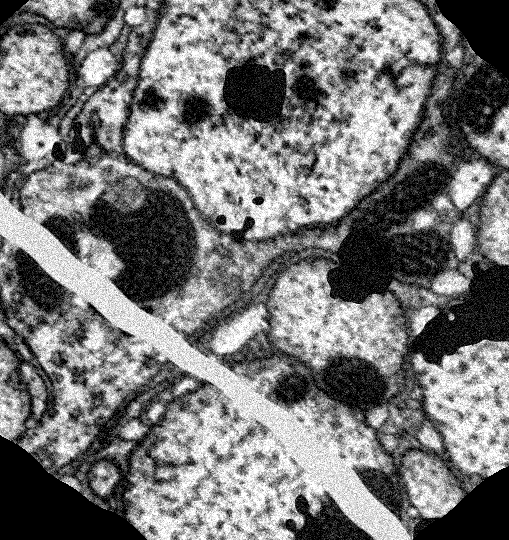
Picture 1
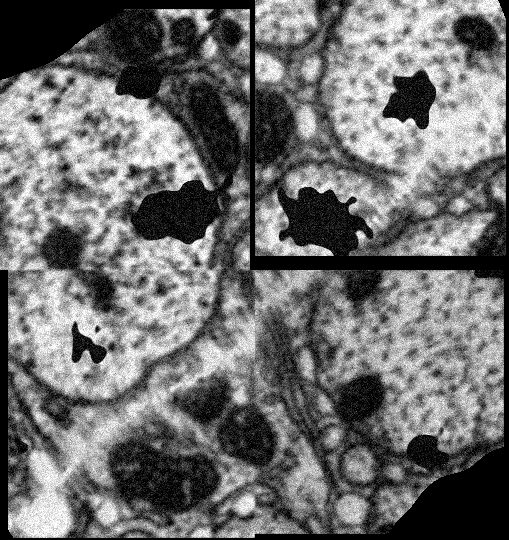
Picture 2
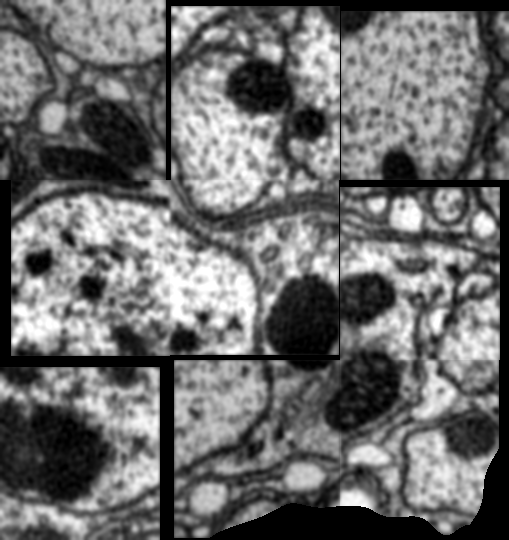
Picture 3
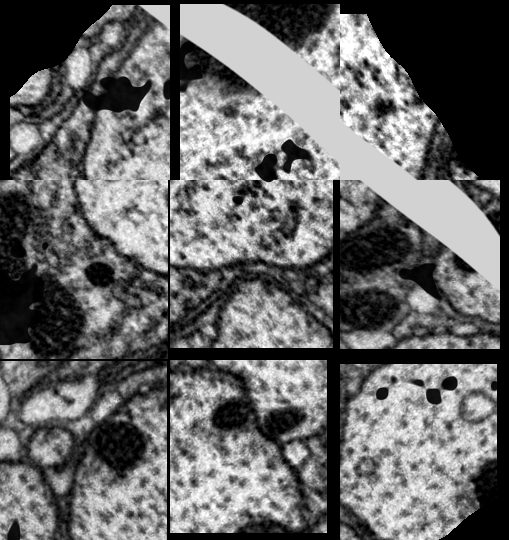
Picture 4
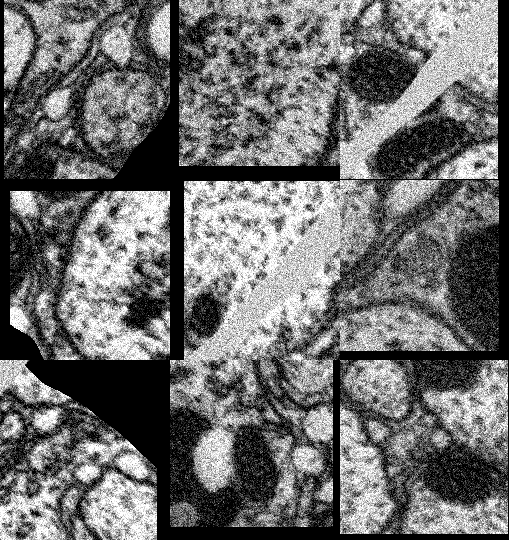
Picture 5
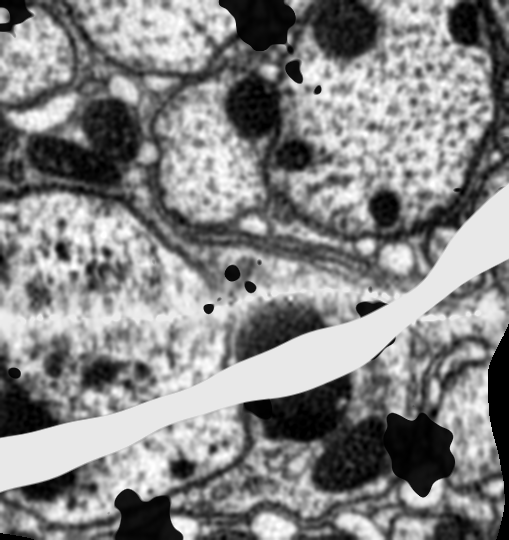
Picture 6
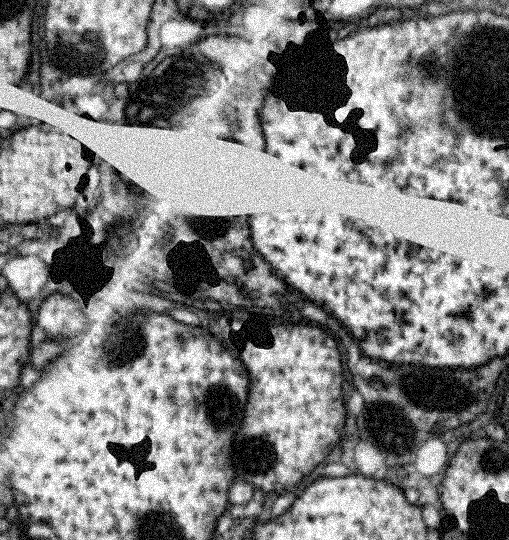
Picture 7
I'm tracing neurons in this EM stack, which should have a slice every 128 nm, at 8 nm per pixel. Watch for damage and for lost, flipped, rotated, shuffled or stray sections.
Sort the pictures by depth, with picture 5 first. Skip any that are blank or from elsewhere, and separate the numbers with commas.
5, 1, 6, 3, 2, 7, 4

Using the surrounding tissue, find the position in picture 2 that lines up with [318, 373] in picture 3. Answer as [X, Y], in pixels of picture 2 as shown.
[157, 419]

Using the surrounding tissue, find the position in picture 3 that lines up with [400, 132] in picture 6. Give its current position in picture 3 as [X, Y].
[408, 98]

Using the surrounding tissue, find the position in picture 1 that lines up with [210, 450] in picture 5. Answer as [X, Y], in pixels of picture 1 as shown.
[103, 267]

